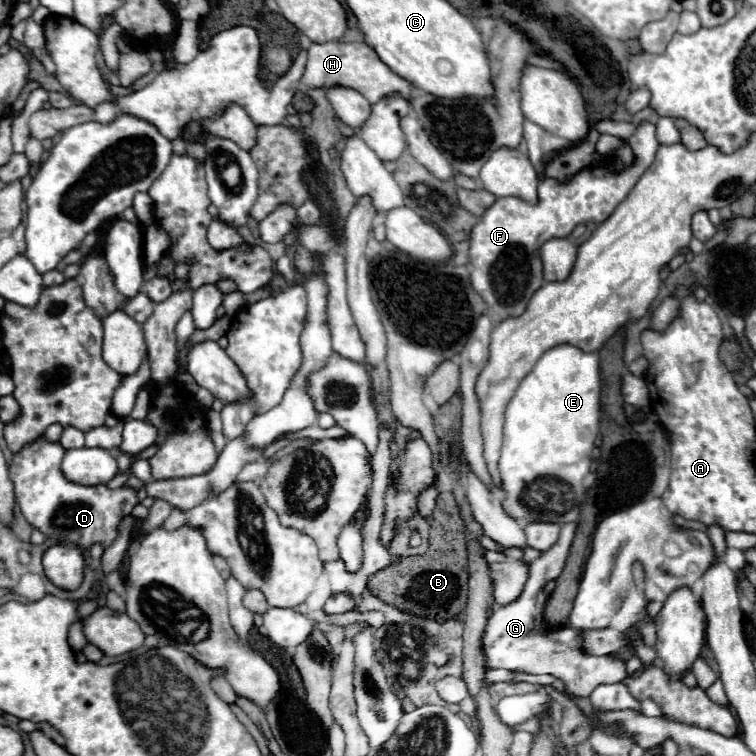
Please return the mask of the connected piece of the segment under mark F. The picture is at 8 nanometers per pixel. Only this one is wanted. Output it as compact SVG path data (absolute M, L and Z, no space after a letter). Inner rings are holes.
M642 122L630 138L634 150L634 164L624 172L612 172L608 164L590 166L578 172L572 180L560 184L544 178L538 186L538 204L530 206L520 198L498 198L470 234L470 264L474 290L484 298L488 312L500 320L506 316L522 316L530 296L544 284L540 248L546 240L566 238L578 224L604 222L614 208L628 196L644 170L654 162L658 150L656 126Z

